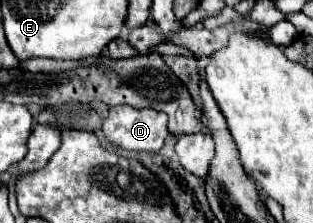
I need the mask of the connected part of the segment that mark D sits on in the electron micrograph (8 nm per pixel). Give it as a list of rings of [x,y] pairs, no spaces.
[[[127,104],[113,106],[103,120],[103,134],[125,152],[159,152],[169,136],[167,114],[151,108],[137,110]]]

